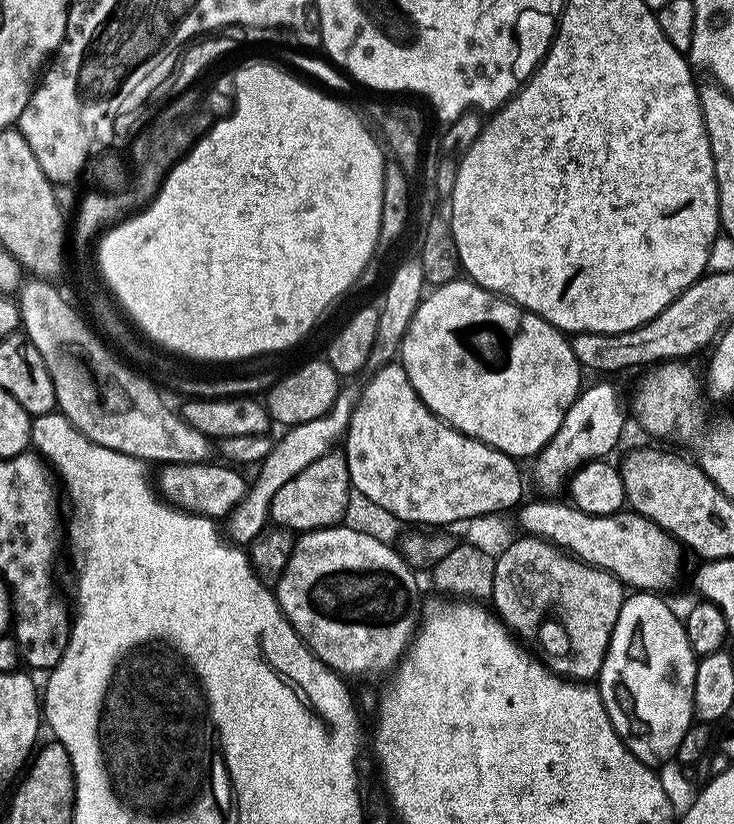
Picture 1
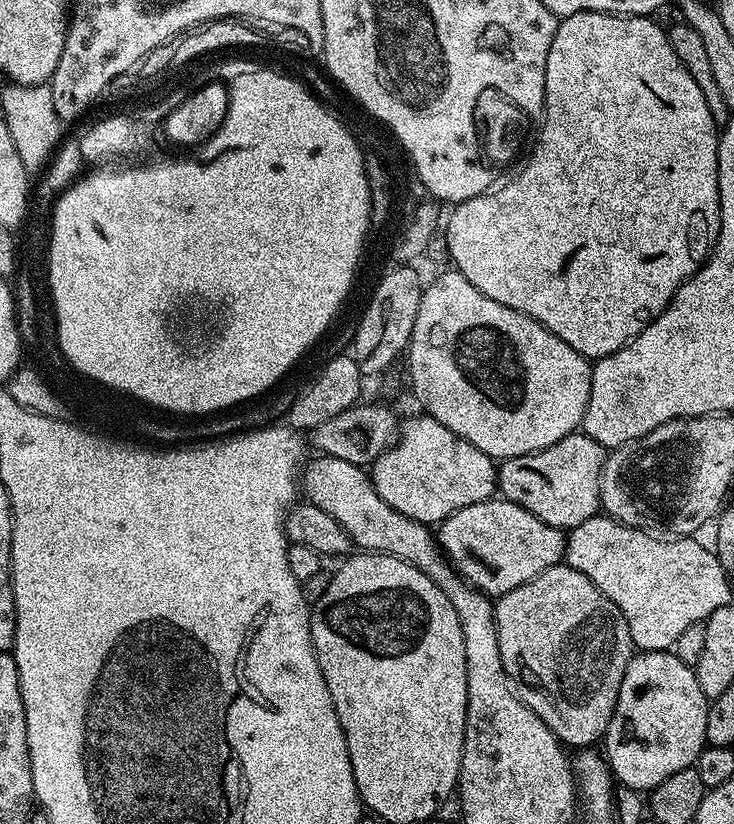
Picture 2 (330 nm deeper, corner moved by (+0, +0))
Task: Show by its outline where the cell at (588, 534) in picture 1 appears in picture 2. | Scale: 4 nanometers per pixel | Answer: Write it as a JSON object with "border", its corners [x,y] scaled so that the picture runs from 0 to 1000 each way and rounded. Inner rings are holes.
{"border":[[[685,604],[635,614],[597,637],[601,670],[623,695],[650,718],[666,726],[688,723],[695,716],[738,697],[738,692],[764,683],[770,654],[764,642],[738,633],[738,629],[722,624],[722,619]]]}

